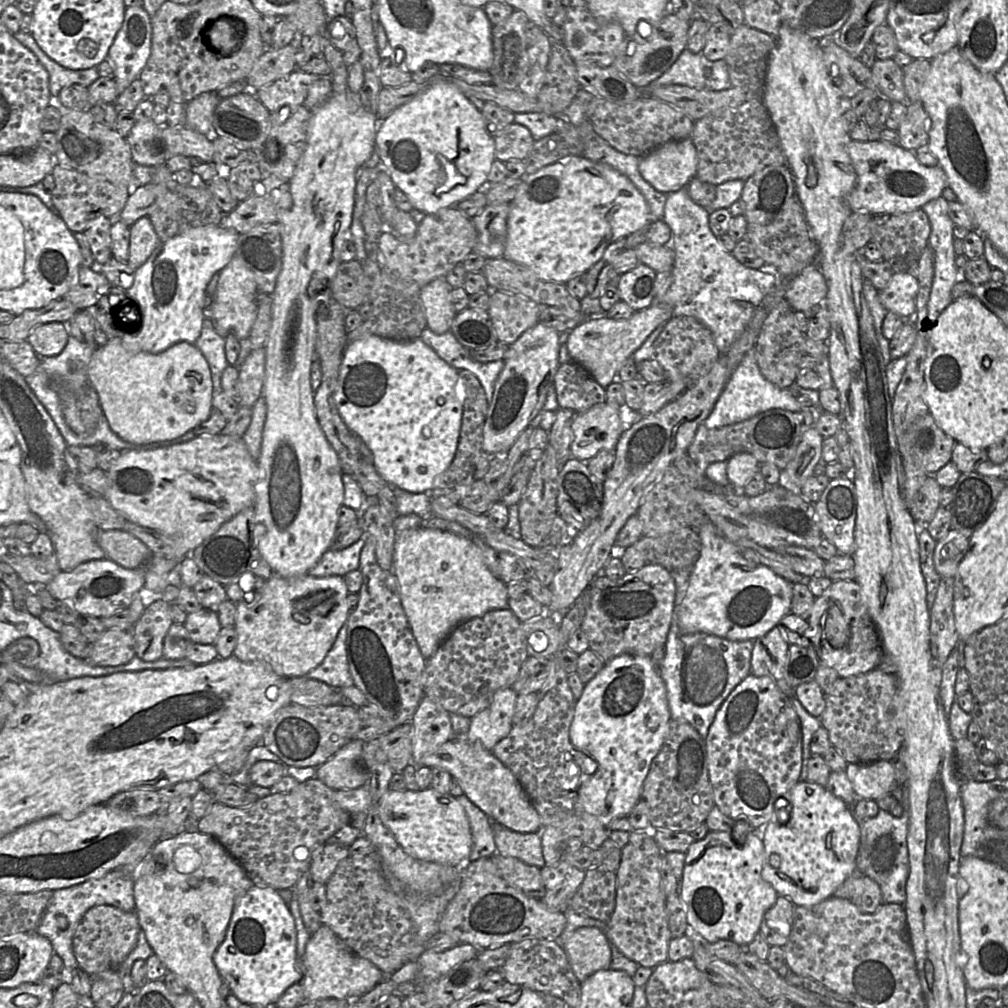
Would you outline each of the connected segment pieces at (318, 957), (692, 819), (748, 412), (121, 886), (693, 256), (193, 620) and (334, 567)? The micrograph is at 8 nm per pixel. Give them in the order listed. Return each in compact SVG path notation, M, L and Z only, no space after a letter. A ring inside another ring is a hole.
M322 925L307 943L303 979L298 983L303 985L305 1000L314 1001L324 998L361 997L389 978L371 961L352 951L330 927Z
M670 720L667 737L659 753L652 760L644 780L642 799L648 807L650 829L668 828L691 832L705 822L714 807L705 738L684 720Z
M753 348L745 354L738 367L732 373L712 412L703 424L709 430L717 429L745 421L771 409L783 409L791 412L800 412L802 409L814 409L813 413L817 418L823 411L819 407L805 408L800 406L797 398L792 394L794 385L795 382L789 388L780 388L766 380L757 365Z
M123 870L108 872L99 879L87 880L83 883L53 891L48 906L38 925L36 932L49 939L54 953L60 956L64 962L62 982L72 985L73 973L78 964L73 952L73 937L76 928L84 914L92 907L109 905L126 912L135 911L134 881Z
M740 179L729 180L716 186L715 199L708 207L695 203L685 186L677 192L667 194L662 218L672 232L671 246L675 260L672 269L673 283L656 303L671 306L673 317L692 316L704 324L711 331L721 355L740 337L755 309L779 282L777 274L767 266L759 269L743 266L710 229L710 212L720 208L728 209L738 201L745 182Z
M201 609L187 614L183 624L193 643L214 644L221 629L217 612Z
M367 535L342 550L326 551L318 563L309 571L309 574L321 578L328 576L343 577L350 571L359 569L360 554L365 544Z

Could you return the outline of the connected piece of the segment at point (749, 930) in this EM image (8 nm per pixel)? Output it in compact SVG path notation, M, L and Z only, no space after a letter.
M709 831L701 840L694 841L686 852L679 893L686 906L689 931L704 942L731 940L748 946L759 932L765 912L776 902L779 894L762 876L764 845L761 834L749 833L744 844L737 844L729 833Z

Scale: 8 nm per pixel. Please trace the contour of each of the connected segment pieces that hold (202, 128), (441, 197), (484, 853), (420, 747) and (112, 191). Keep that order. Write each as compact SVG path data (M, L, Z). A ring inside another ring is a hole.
M205 92L186 104L186 126L204 135L213 135L213 114L221 98L217 92Z
M434 82L413 100L403 104L383 121L375 139L376 150L396 187L409 198L414 209L426 214L457 205L479 191L487 181L495 157L494 138L486 129L481 112L455 85Z
M462 794L456 799L464 808L472 834L473 845L468 861L473 862L480 858L492 857L497 853L492 821L465 794Z
M423 696L411 720L412 764L419 766L425 755L432 754L445 742L456 739L449 715L440 705Z
M60 163L53 167L51 173L54 177L54 188L51 192L53 205L72 232L82 232L90 220L99 216L111 217L119 214L129 196L125 185L115 185L105 178L95 178Z

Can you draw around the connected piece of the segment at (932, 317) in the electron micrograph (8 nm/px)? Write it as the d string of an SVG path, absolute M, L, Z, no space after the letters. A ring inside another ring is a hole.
M946 187L940 197L925 203L921 207L921 209L927 215L931 225L928 246L934 253L934 276L929 300L927 303L927 317L932 326L936 323L938 317L944 311L944 309L953 301L952 288L959 281L959 278L963 272L959 270L955 264L956 254L953 247L954 223L948 215L948 202L950 201L957 201L957 196L950 187Z

